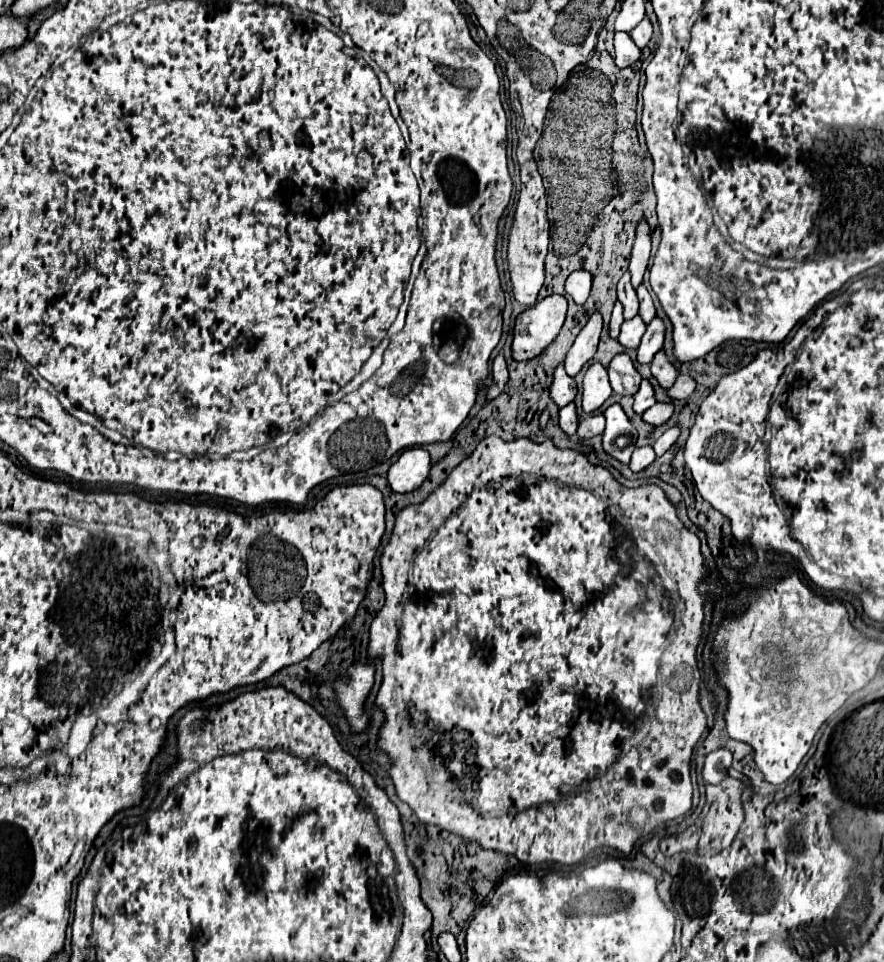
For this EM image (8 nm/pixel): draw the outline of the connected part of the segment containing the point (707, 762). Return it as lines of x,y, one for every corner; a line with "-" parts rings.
716,749
706,755
702,767
702,779
706,783
720,783
732,765
732,753
728,749

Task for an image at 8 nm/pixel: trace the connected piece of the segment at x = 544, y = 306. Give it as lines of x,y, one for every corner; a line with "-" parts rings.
548,295
516,317
512,359
528,361
540,355
558,335
566,319
566,297

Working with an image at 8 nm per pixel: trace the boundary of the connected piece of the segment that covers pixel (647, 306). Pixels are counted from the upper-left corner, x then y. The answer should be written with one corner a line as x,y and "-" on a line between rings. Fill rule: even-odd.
640,285
640,287
638,287
638,301
640,301
638,315
640,315
640,317
642,317
642,321
648,325
648,323
654,319
656,311
654,311
652,297
650,297
650,293
648,293
648,289
646,289
644,285

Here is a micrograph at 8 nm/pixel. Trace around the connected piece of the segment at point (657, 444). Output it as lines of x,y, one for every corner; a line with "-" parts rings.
670,427
670,429
666,429
666,431
654,441
652,449
654,449
656,457
662,457
662,455
674,445
674,441
678,439
678,435
680,435
680,429
678,429
678,427

